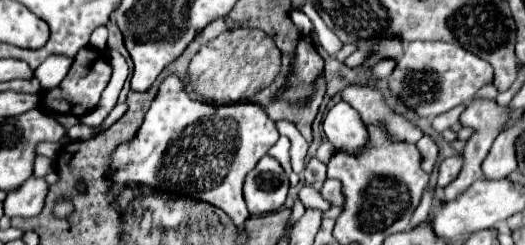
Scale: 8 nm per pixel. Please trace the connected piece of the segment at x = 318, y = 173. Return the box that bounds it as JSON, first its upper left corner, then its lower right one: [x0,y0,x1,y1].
[304,159,326,185]

